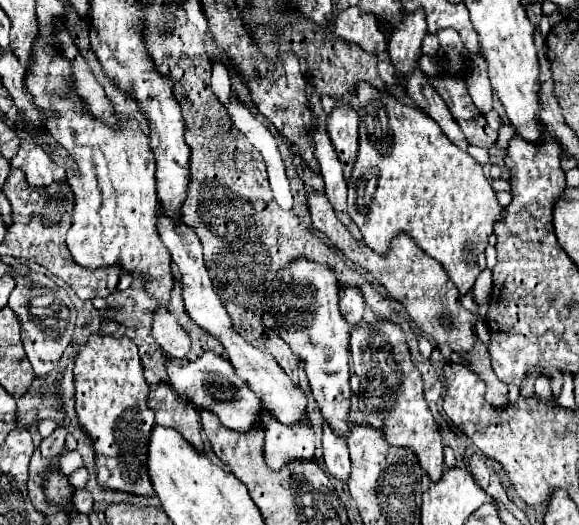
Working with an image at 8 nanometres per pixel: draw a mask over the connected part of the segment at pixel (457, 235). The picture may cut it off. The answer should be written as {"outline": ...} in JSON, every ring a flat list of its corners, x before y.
{"outline":[[366,81,358,83,356,85,356,93,358,93,358,99,360,99,360,147,358,147,358,157,356,157,356,163,354,163,354,169,352,169,352,175,348,179,348,215,352,217,352,221,360,227,362,231,362,237,364,237,364,243,368,243,368,247,372,247,374,251,388,251,390,247,390,237,400,233,400,231,406,231,418,247,422,247,428,255,432,255,434,259,438,259,444,269,448,271,450,279,454,281,454,285,458,287,460,295,464,295,468,289,472,289,476,277,480,275,480,271,486,267,486,259,484,259,484,249,488,245,488,237,494,233,494,223,500,219,502,215,502,205,498,203,496,199,496,193,494,189,490,187,490,179,484,177,484,171,482,171,482,165,478,161,474,161,466,151,458,149,440,129,440,125,428,117,422,109,418,107,412,107,412,105,404,105,404,103,398,103,396,97,388,95,386,91,380,91,372,85,368,85]]}

